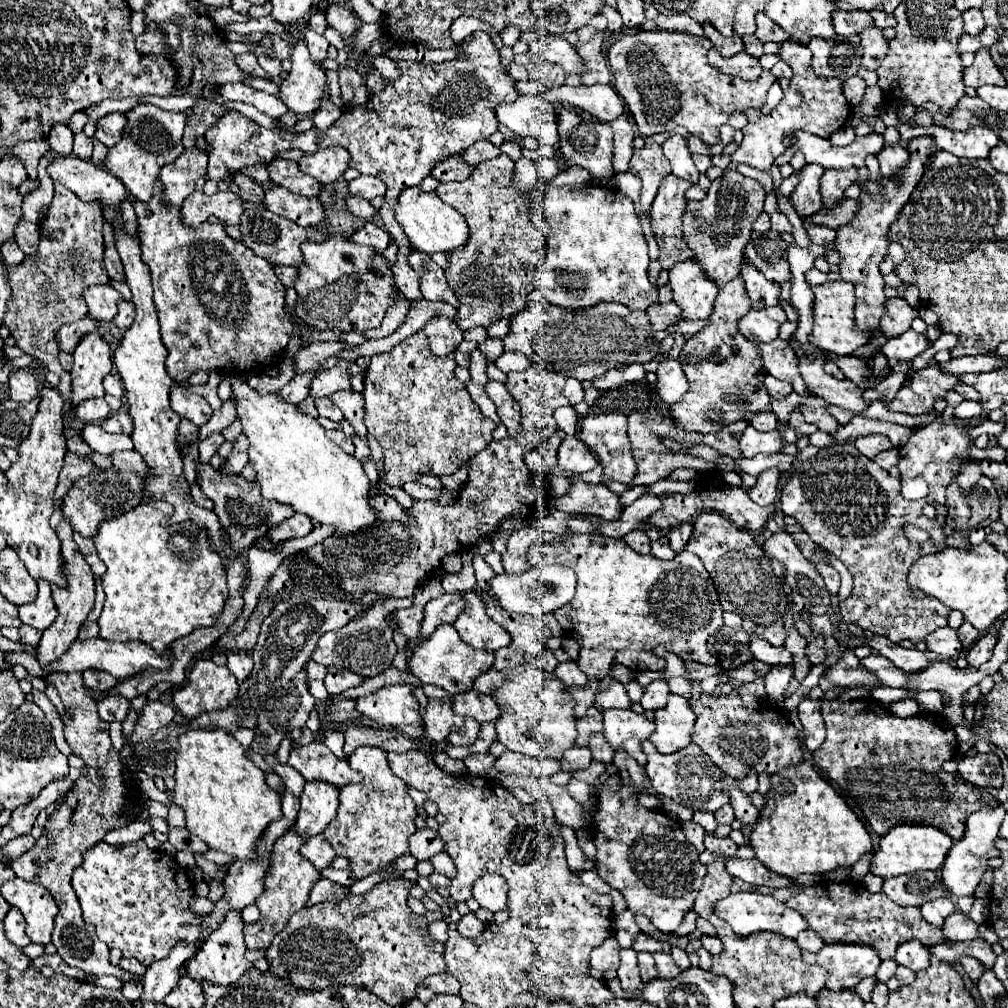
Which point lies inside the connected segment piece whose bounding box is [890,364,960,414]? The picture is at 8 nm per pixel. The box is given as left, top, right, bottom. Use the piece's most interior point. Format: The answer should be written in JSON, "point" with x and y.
{"point":[930,383]}

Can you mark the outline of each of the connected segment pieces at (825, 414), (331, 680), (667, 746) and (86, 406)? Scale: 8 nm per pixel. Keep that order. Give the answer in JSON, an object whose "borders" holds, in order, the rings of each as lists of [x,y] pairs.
{"borders":[[[[800,406],[800,410],[802,410],[802,414],[804,414],[804,420],[810,422],[810,424],[816,424],[822,432],[834,434],[834,432],[840,428],[840,424],[834,420],[834,416],[832,416],[826,408],[816,408],[816,410],[812,410],[812,408],[808,408],[808,406]]],[[[328,668],[326,672],[326,678],[324,678],[324,686],[328,690],[328,696],[336,696],[352,686],[358,686],[364,678],[354,674],[354,672],[348,672],[348,670],[338,670],[338,668]]],[[[670,694],[668,704],[654,712],[656,732],[650,736],[650,742],[660,754],[672,754],[690,744],[690,730],[696,720],[686,698]]],[[[104,398],[86,400],[76,408],[76,416],[86,424],[88,422],[102,422],[108,418],[108,414],[110,414],[110,406],[106,404]]]]}

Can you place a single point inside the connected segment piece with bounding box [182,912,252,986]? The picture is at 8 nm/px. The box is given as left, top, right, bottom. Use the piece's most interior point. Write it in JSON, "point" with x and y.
{"point":[221,961]}

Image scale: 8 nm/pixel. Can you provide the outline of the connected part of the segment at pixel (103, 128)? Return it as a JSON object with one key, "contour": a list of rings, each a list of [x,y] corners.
{"contour":[[[108,114],[104,118],[98,120],[98,130],[96,130],[96,138],[106,146],[112,148],[120,138],[122,138],[122,130],[126,126],[126,114]]]}

